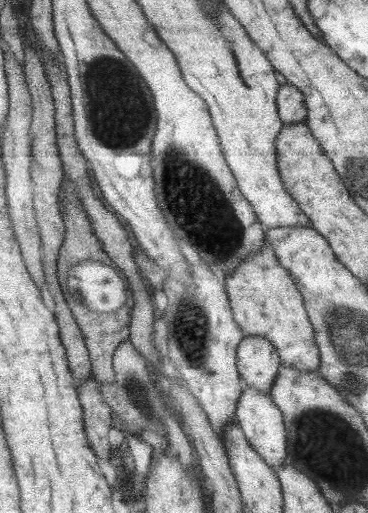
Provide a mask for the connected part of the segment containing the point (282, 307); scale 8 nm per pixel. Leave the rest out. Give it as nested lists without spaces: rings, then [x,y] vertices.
[[[265,242],[264,247],[256,252],[230,275],[226,273],[224,277],[238,328],[244,338],[257,336],[270,339],[286,367],[319,373],[320,350],[300,290],[290,273],[278,262],[274,247],[270,243]]]

